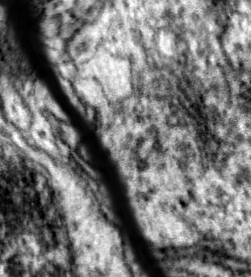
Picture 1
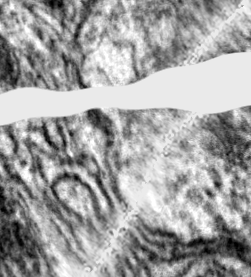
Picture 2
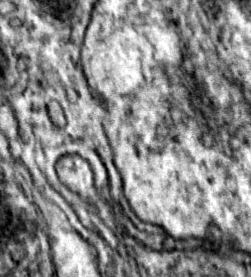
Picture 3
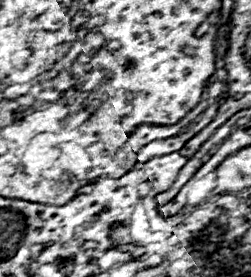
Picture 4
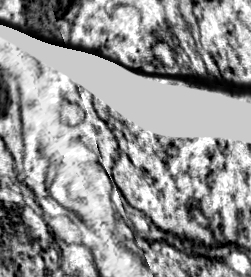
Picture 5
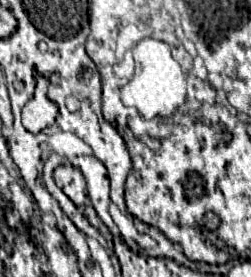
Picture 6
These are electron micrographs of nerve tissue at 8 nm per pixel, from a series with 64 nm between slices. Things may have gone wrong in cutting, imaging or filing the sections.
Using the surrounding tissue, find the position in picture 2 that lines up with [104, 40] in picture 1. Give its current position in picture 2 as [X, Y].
[107, 30]

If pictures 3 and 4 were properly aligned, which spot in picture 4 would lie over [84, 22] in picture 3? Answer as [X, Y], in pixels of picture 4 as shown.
[21, 203]

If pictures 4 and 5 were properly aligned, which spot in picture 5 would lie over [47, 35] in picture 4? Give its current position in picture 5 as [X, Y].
[238, 48]

